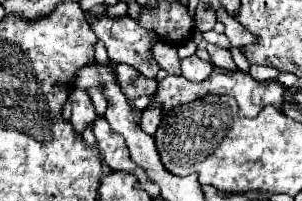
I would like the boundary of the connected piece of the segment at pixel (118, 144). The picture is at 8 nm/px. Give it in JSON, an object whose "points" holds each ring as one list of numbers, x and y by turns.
{"points":[[97,116,97,118,95,118,95,122,93,122,93,134,95,134,95,138,97,138,101,156,103,156,105,164,107,164,111,170,131,172,131,174,135,174,135,176,141,180,141,184,147,182,145,170,141,170,141,168,129,158,129,150,127,150,127,146,125,146,125,140,111,130,109,122,105,120,105,116]]}

